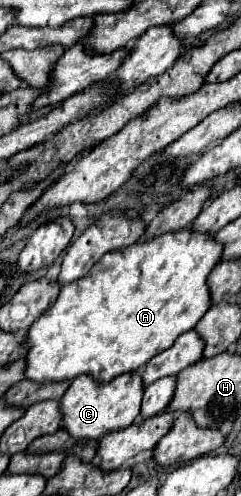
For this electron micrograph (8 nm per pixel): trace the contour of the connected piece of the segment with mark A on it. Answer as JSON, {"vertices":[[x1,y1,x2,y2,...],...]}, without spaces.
{"vertices":[[185,226,177,232,167,232,163,236,157,236,153,240,145,240,145,242,137,242,137,244,131,244,127,248,121,248,121,250,113,250,113,252,107,252,93,268,87,276,79,278,77,282,71,282,67,286,63,286,57,302,45,312,41,314,35,324,31,326,29,330,29,340,27,340,27,370,25,370,25,376,31,378,31,380,37,380,37,382,59,382,59,380,69,380,69,378,77,378,79,374,91,374,95,380,99,382,107,382,119,374,125,374,125,372,133,372,133,370,139,370,141,366,145,366,153,356,157,356,159,352,167,350,173,346,175,338,181,336,183,332,195,328,195,324,205,316,205,312,211,308,211,294,209,294,209,286,207,286,207,276,211,274,211,270,217,266,217,262,221,260,221,252,223,252,223,244,213,240,213,236,205,234,205,232,195,232,191,226]]}

